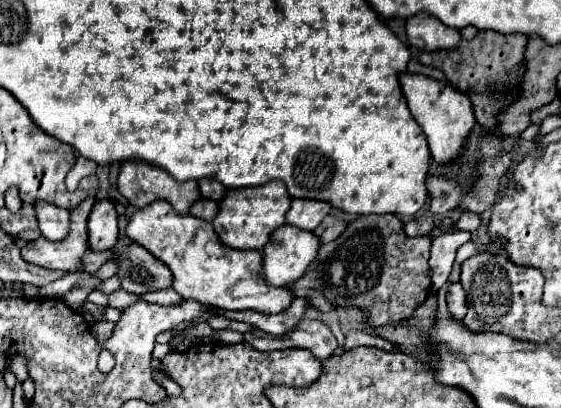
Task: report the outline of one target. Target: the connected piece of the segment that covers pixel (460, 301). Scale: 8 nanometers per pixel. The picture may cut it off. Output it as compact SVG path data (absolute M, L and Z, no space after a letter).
M460 284L448 286L446 302L448 302L448 312L452 314L452 318L462 320L466 314L466 294L464 294L464 288Z

